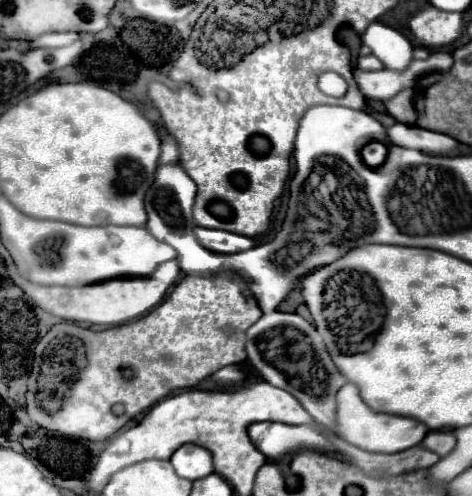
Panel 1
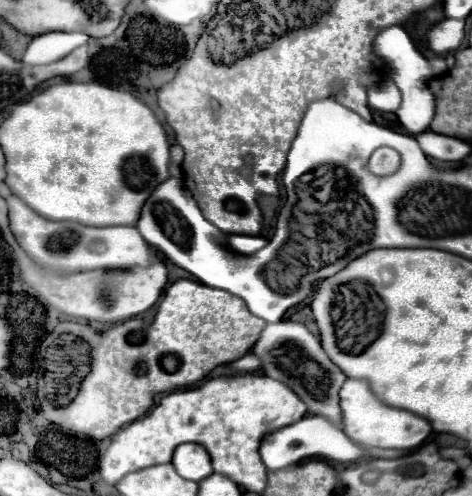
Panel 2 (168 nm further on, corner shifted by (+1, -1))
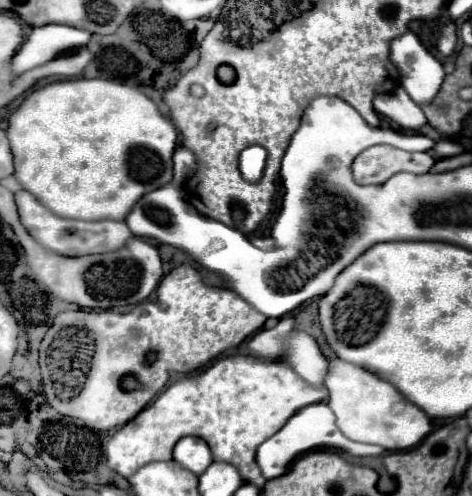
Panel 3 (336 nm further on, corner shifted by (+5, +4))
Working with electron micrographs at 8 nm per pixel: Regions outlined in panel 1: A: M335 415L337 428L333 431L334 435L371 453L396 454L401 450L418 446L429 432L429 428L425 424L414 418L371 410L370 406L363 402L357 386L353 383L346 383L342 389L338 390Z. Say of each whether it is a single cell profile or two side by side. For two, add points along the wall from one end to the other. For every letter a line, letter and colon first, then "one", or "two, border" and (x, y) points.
A: one

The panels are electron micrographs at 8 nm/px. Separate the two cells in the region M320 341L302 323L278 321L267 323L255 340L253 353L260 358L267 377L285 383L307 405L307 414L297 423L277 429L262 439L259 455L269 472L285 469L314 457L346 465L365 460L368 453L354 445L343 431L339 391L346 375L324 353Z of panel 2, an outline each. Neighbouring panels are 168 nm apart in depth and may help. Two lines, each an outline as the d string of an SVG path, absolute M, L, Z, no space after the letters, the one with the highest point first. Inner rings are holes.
M278 321L267 323L255 340L253 353L260 358L262 371L267 377L285 383L295 395L307 405L307 412L323 415L337 426L342 424L342 410L339 402L339 391L346 382L346 375L324 353L320 341L306 329L302 323Z
M309 413L299 419L297 423L291 423L282 427L282 429L266 434L261 441L259 455L269 472L285 469L285 467L290 467L300 463L300 461L310 460L314 457L346 465L365 460L364 457L368 457L368 453L362 447L354 445L346 437L346 433L341 426L337 426L328 418L323 418L323 415Z

